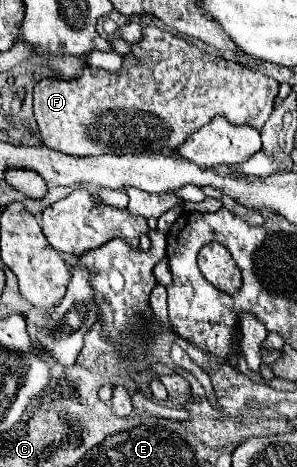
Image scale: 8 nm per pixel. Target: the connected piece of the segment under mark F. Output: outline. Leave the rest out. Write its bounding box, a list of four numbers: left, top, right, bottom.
[33,26,279,156]

